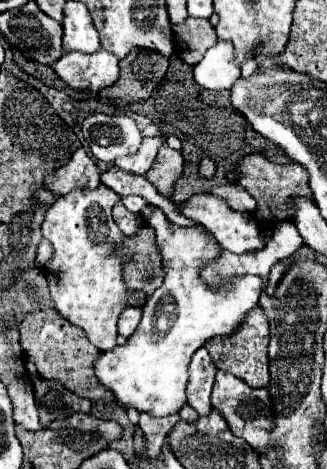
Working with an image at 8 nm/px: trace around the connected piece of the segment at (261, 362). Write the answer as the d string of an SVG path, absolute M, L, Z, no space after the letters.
M255 307L237 333L229 335L229 337L215 337L215 339L205 343L205 349L209 351L217 369L233 373L235 377L249 383L249 387L259 389L259 387L267 387L267 383L269 383L267 345L269 345L269 323L267 323L267 317L263 313L263 309Z

